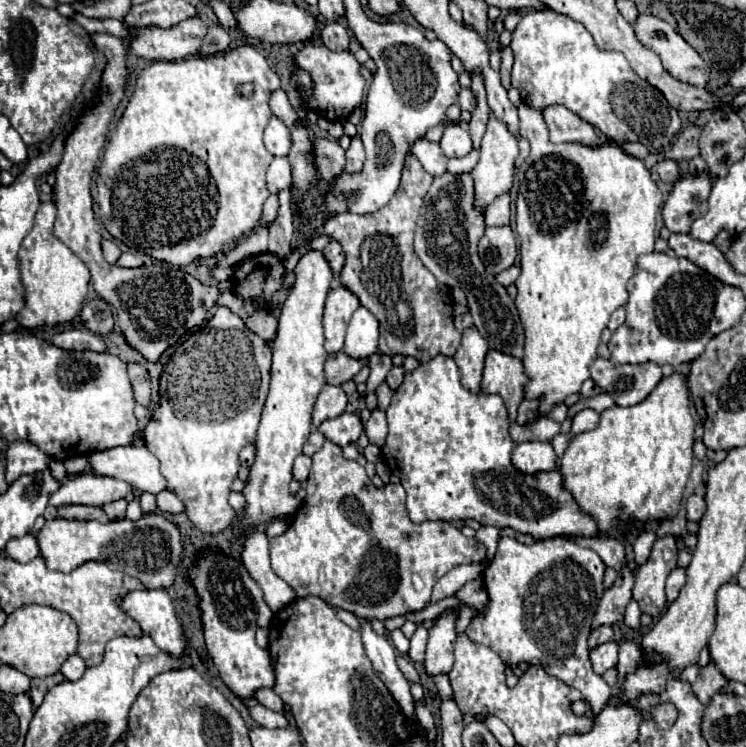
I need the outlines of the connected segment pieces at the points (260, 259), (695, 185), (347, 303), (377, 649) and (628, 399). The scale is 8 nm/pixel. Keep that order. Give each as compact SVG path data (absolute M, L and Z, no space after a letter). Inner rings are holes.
M262 253L252 259L244 259L232 277L234 293L256 301L260 307L268 307L268 299L276 299L276 311L272 311L276 317L280 313L280 305L284 303L290 287L282 285L284 277L284 265L282 261L272 253ZM252 261L256 261L260 267L252 267Z
M694 173L680 175L662 207L664 225L672 233L686 233L690 225L708 211L710 189L712 189L710 175Z
M340 285L330 289L324 309L324 335L326 335L324 349L328 353L336 353L344 347L344 331L356 307L360 307L360 301L348 287Z
M368 619L360 621L360 635L362 635L366 655L370 657L376 675L392 691L392 695L400 703L400 709L404 711L404 715L408 715L410 719L416 719L414 699L412 699L412 693L408 687L408 679L402 675L402 671L396 665L396 649L384 635L378 635L372 629Z
M596 359L590 367L592 379L614 397L616 405L630 407L644 401L660 383L662 369L656 363L644 365L614 365L606 359Z

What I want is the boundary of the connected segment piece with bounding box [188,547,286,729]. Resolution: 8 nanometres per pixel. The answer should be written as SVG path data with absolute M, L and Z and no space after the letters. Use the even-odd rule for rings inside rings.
M206 547L198 551L196 563L188 569L188 579L194 585L196 597L200 601L204 641L214 665L220 671L222 681L230 687L230 691L244 699L250 715L262 727L286 727L286 717L282 713L266 709L252 697L256 689L274 685L274 667L270 653L266 649L260 649L254 641L254 633L258 629L258 615L274 615L266 605L258 583L250 577L242 561L224 555L216 547Z

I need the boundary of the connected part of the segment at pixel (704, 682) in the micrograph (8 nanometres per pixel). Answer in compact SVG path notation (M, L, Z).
M708 663L708 667L700 667L700 665L686 667L678 679L688 679L688 683L692 683L692 689L696 691L696 697L704 705L708 705L710 699L714 697L714 693L722 685L726 685L724 675L720 675L720 671L716 669L714 663Z

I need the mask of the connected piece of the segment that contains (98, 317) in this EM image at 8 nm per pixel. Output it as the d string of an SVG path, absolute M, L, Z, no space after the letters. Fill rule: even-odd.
M92 299L82 307L82 323L86 329L98 335L110 335L114 331L114 315L104 299Z

